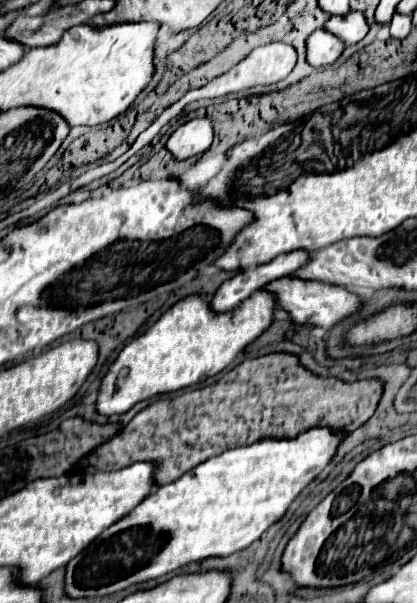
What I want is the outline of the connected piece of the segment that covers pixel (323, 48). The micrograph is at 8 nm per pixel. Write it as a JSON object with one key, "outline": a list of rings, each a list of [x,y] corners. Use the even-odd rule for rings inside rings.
{"outline":[[[317,29],[307,37],[307,63],[313,67],[331,65],[343,53],[345,45],[325,29]]]}

